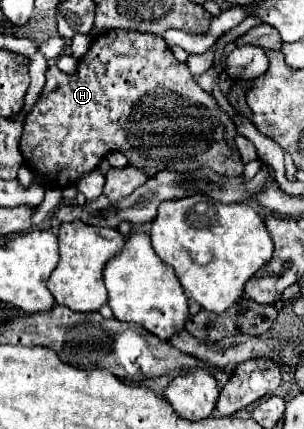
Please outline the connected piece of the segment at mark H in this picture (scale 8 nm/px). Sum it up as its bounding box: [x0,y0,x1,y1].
[20,30,244,190]

